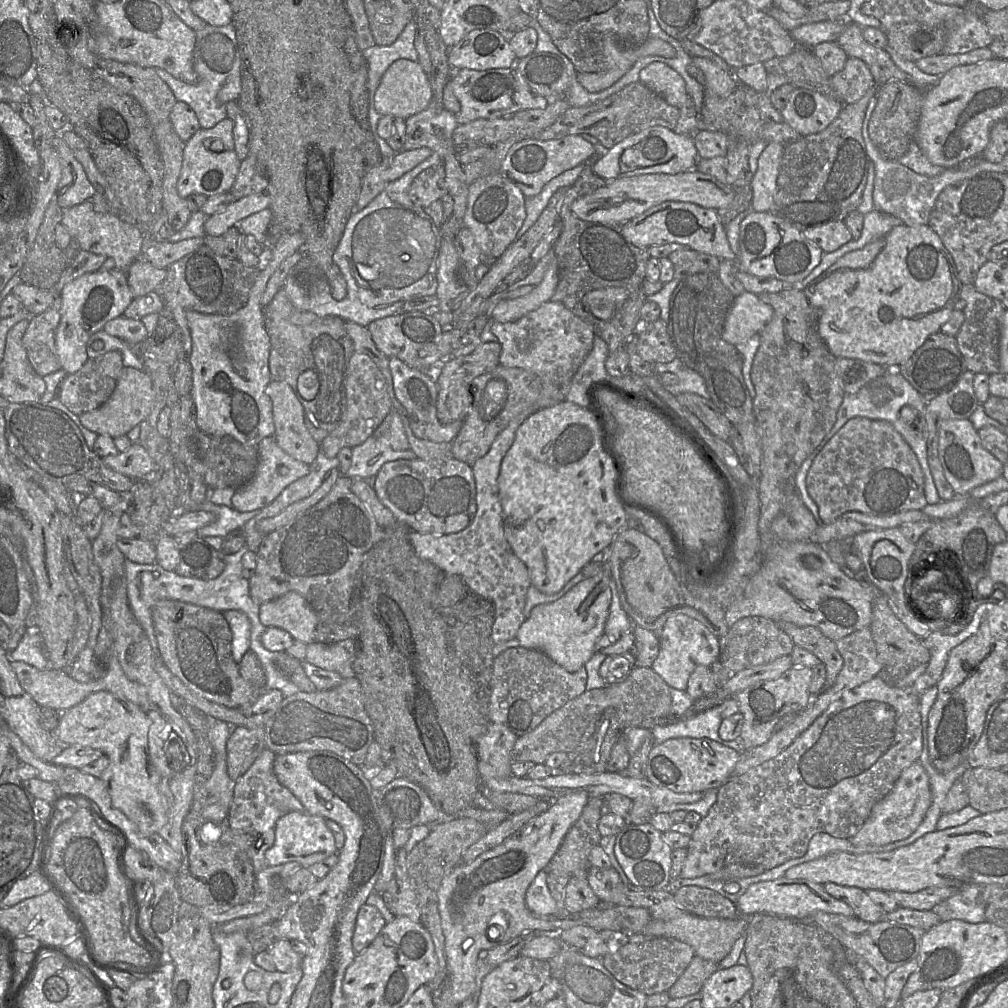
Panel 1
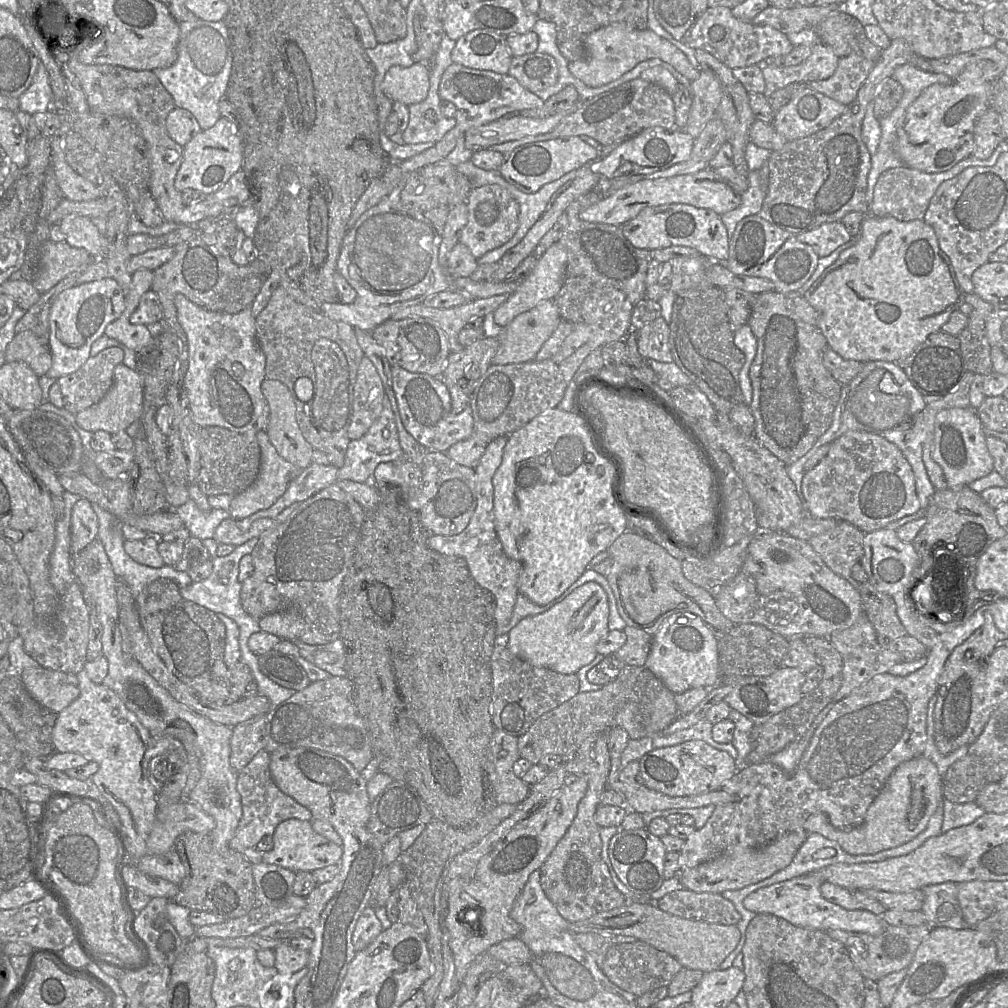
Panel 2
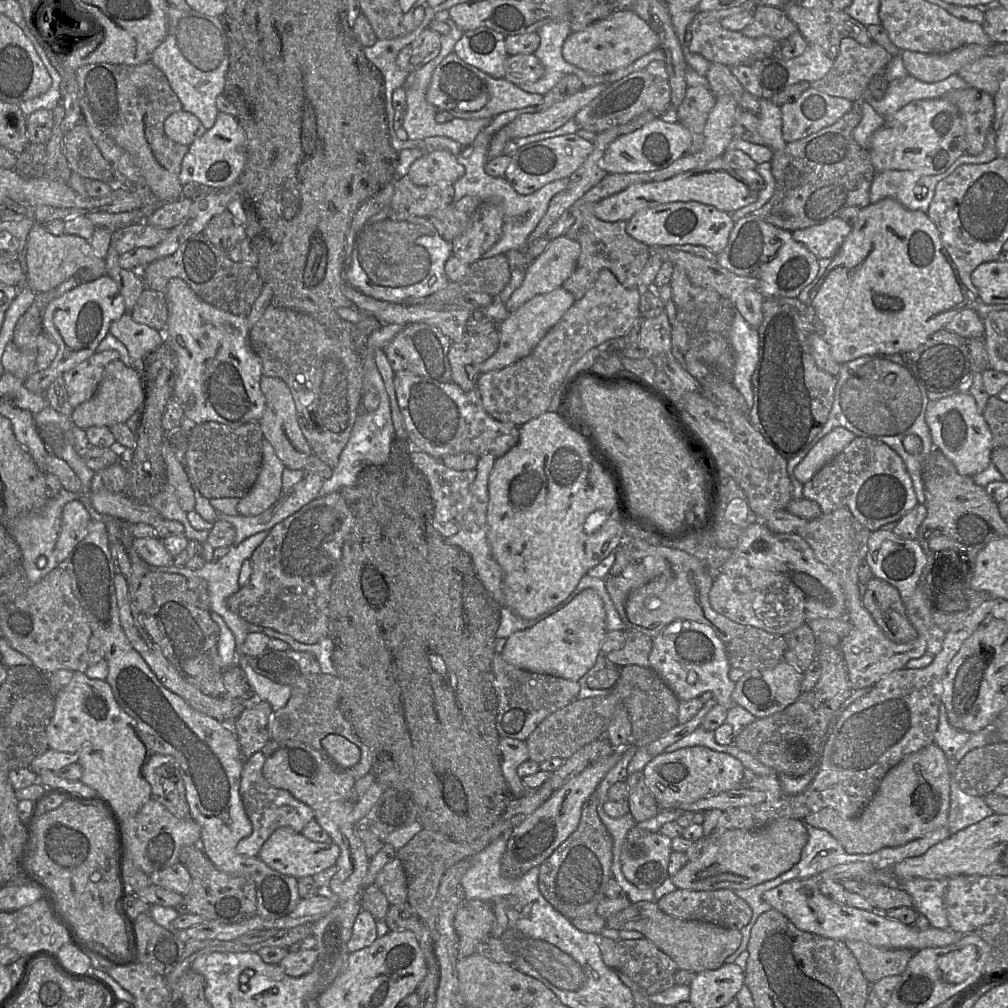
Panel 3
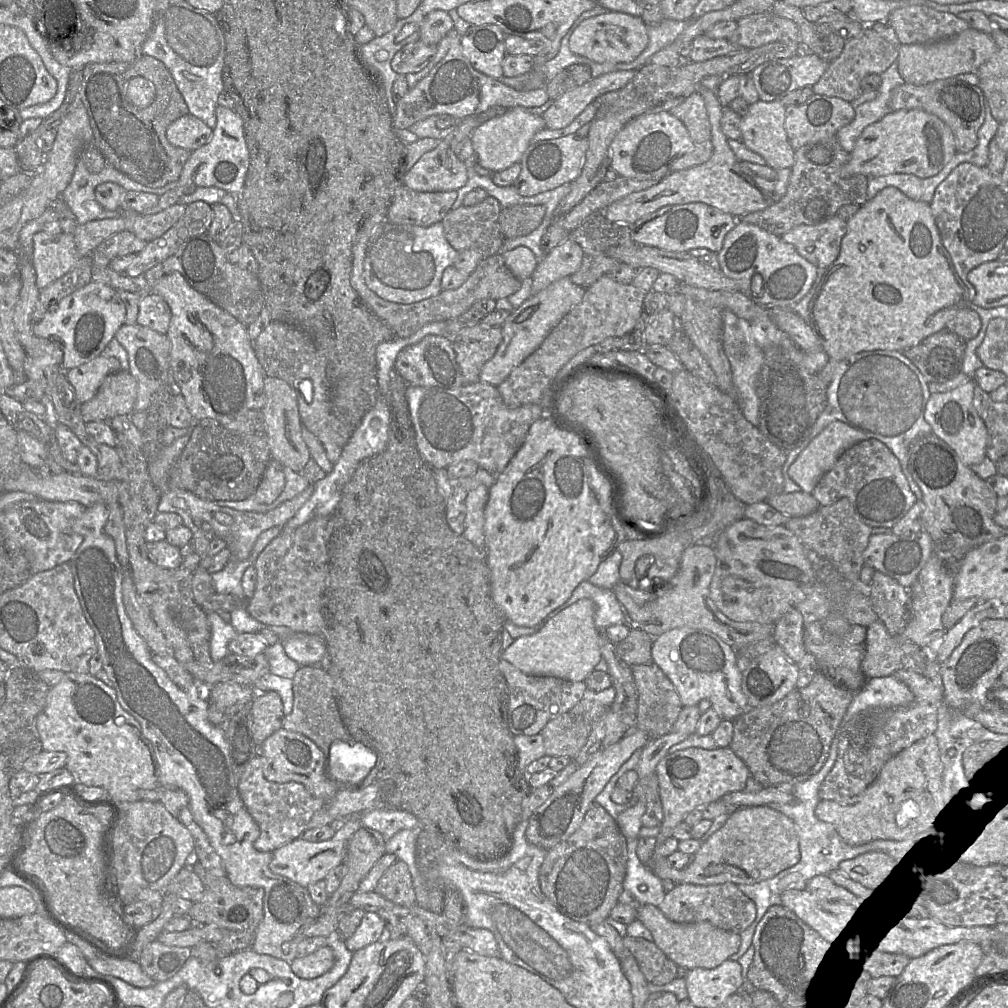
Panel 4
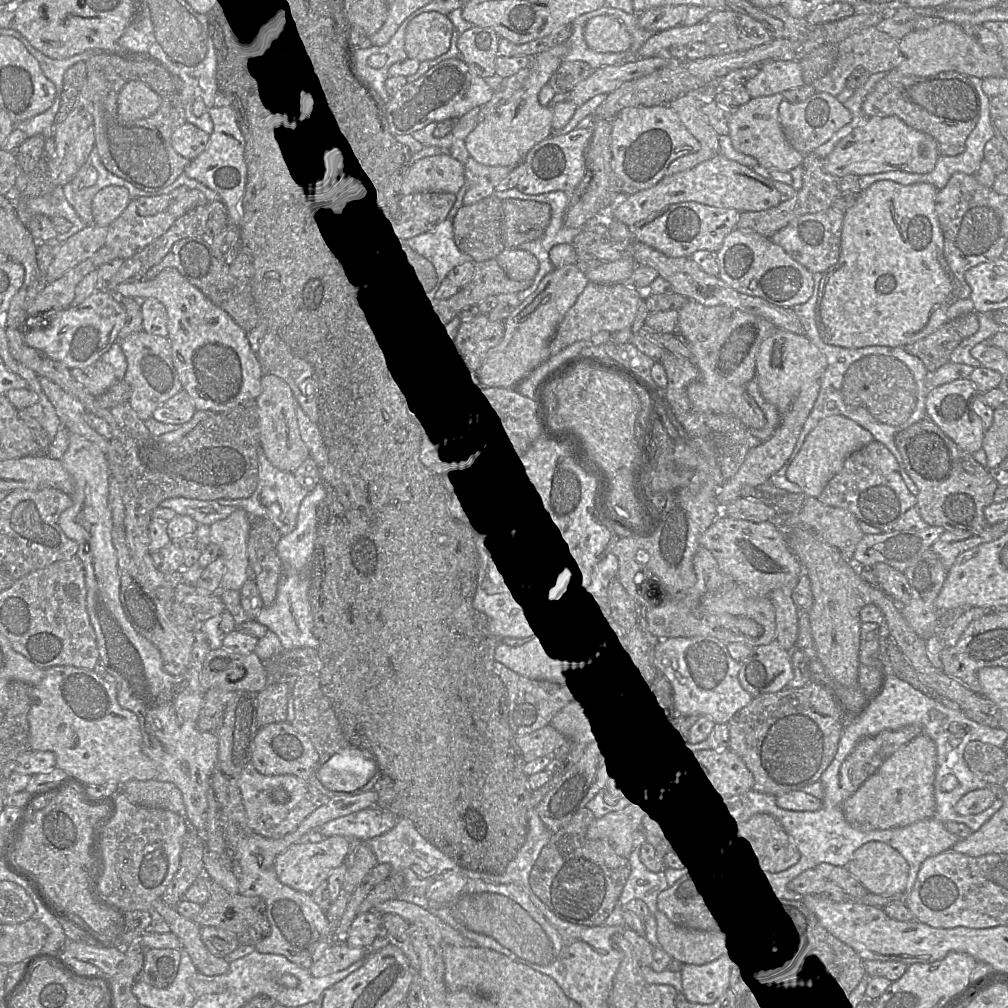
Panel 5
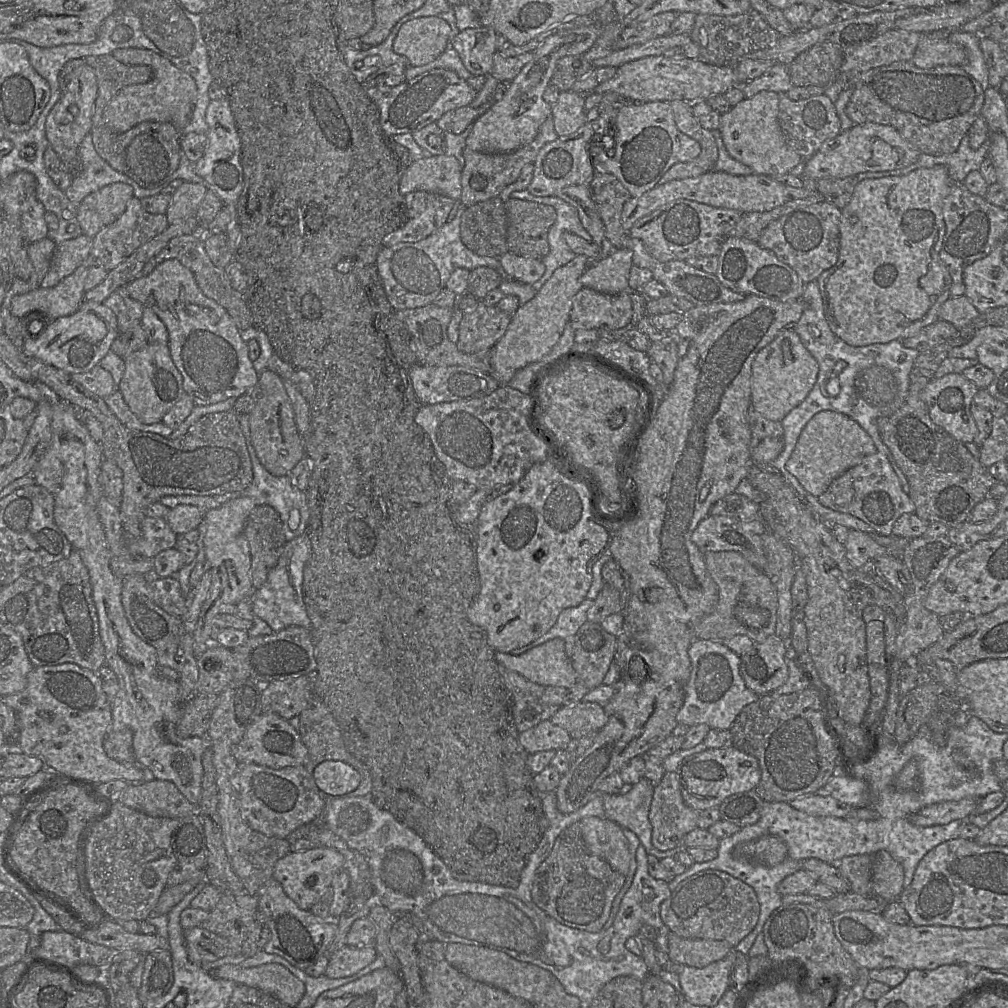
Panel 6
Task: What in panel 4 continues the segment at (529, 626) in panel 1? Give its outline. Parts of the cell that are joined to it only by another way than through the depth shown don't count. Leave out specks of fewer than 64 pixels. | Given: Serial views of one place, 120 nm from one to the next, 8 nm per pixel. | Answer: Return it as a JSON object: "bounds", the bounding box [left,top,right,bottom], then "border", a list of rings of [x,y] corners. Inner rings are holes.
{"bounds":[501,598,601,681],"border":[[[583,598],[558,612],[532,635],[520,636],[501,652],[501,658],[521,672],[538,677],[584,681],[601,660],[600,634],[594,623],[595,605]]]}

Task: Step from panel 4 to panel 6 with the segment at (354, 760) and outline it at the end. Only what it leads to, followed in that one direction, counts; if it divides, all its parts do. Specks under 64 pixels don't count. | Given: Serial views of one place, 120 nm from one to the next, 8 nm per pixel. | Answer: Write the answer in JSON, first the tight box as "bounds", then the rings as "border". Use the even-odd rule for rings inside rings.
{"bounds":[314,760,360,796],"border":[[[325,760],[314,769],[314,781],[325,796],[344,796],[355,790],[360,774],[351,765],[338,760]]]}

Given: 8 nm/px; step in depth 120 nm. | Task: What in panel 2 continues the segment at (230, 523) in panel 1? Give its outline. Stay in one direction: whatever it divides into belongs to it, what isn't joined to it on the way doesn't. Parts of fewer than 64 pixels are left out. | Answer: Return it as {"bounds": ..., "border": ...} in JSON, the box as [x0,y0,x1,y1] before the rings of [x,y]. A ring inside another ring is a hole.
{"bounds":[175,498,232,541],"border":[[[189,498],[183,505],[175,509],[193,537],[201,541],[214,537],[216,528],[225,519],[232,519],[229,511],[213,509],[209,512],[201,511],[196,503]]]}

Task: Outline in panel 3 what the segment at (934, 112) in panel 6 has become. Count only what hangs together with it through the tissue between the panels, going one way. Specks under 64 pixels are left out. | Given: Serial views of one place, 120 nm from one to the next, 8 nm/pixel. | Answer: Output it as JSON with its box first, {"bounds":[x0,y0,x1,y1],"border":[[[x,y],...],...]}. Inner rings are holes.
{"bounds":[942,88,994,155],"border":[[[977,88],[953,90],[942,97],[958,109],[965,131],[966,153],[979,155],[986,141],[986,134],[994,119],[993,96]]]}

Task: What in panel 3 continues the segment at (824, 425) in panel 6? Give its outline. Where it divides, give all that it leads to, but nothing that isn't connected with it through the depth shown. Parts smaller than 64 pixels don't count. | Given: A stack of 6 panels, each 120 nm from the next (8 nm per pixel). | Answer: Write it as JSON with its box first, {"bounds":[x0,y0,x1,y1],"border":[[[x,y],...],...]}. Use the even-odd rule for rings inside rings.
{"bounds":[794,427,856,484],"border":[[[836,427],[824,436],[794,468],[794,475],[805,484],[827,463],[840,454],[856,435],[844,427]]]}

